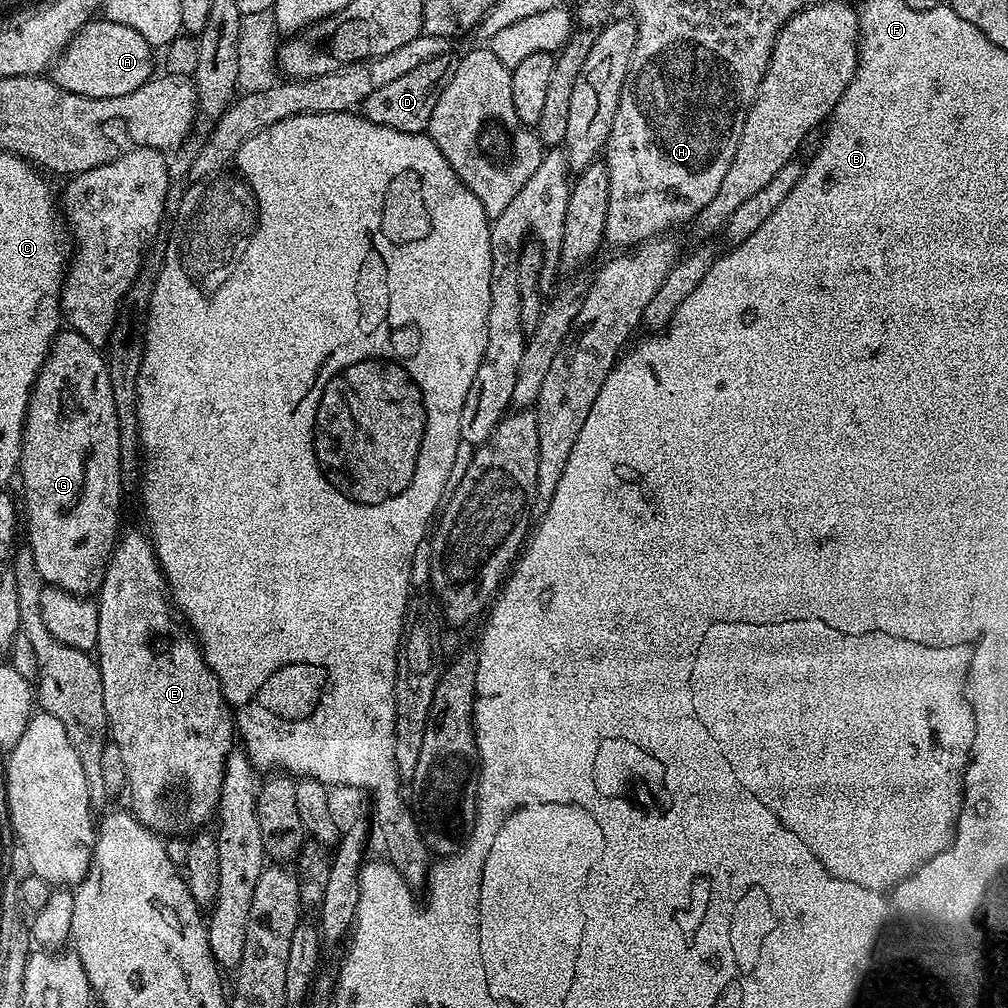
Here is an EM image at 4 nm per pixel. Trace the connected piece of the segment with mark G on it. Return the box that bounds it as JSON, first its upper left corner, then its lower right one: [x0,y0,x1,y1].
[18,330,122,597]

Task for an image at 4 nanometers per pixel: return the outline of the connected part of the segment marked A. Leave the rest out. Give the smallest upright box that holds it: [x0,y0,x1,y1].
[50,18,153,100]

